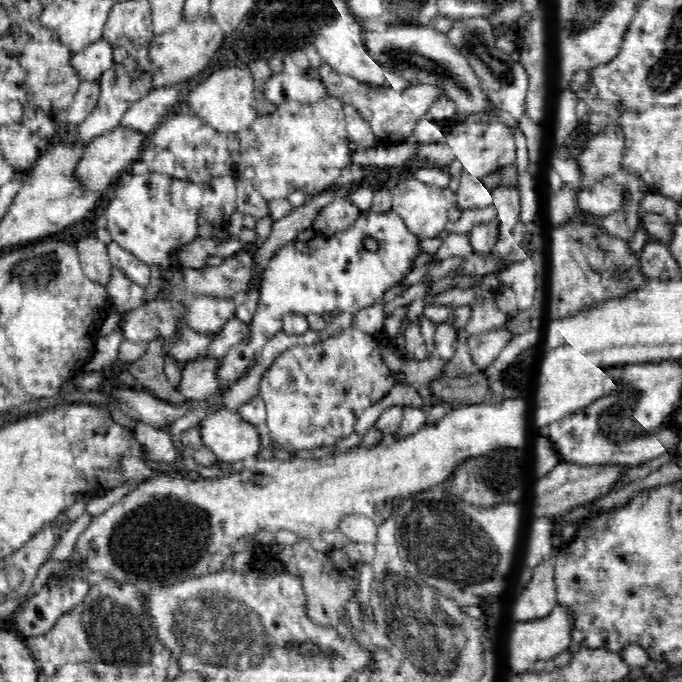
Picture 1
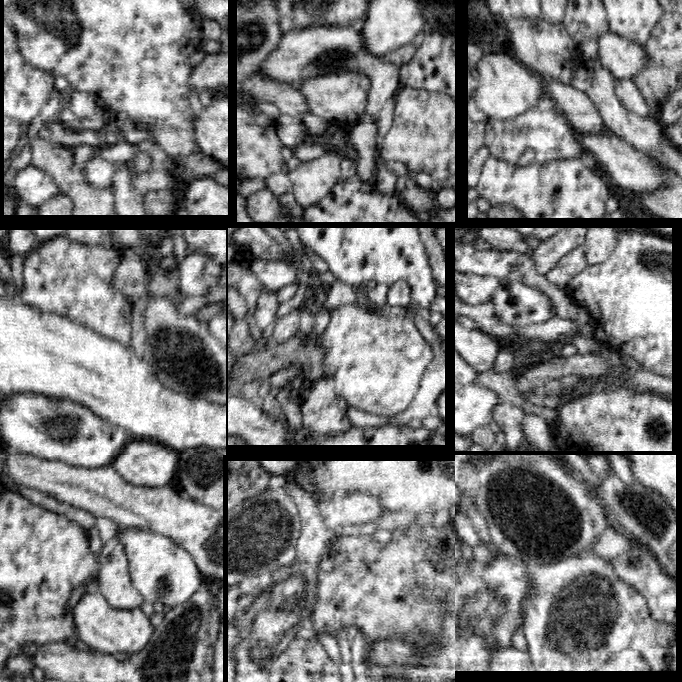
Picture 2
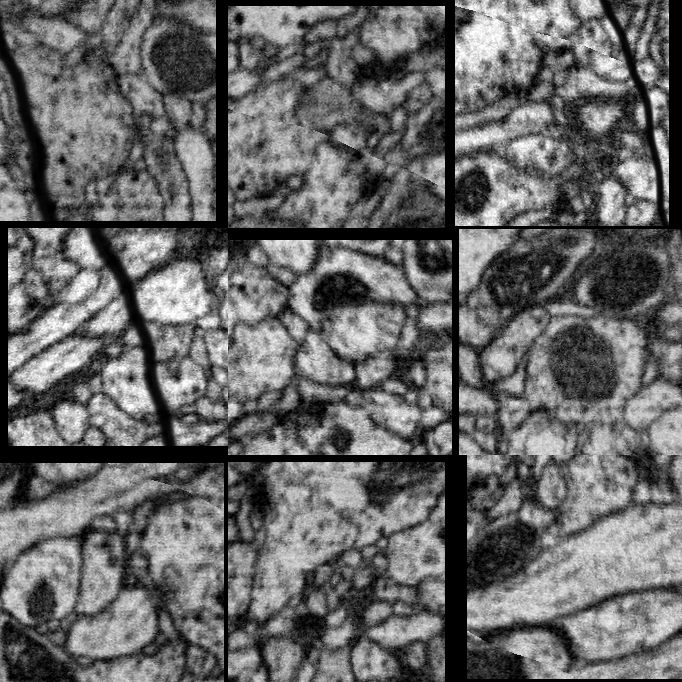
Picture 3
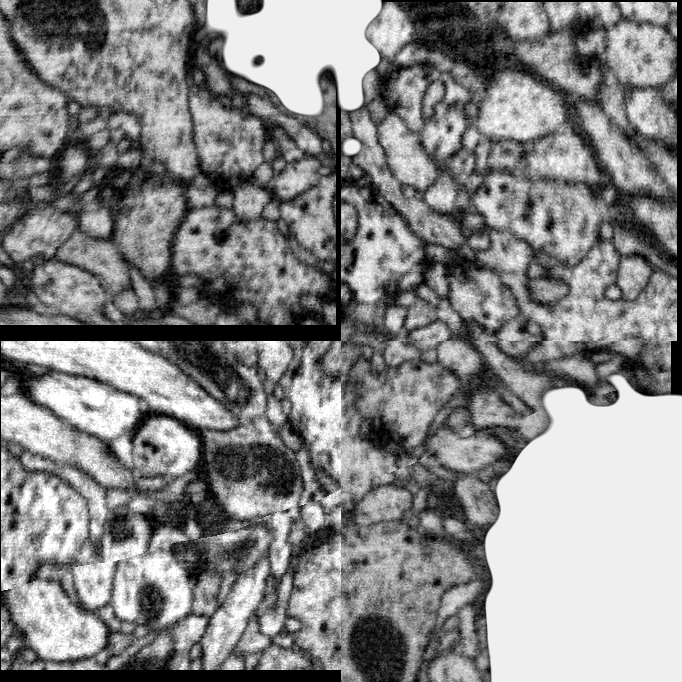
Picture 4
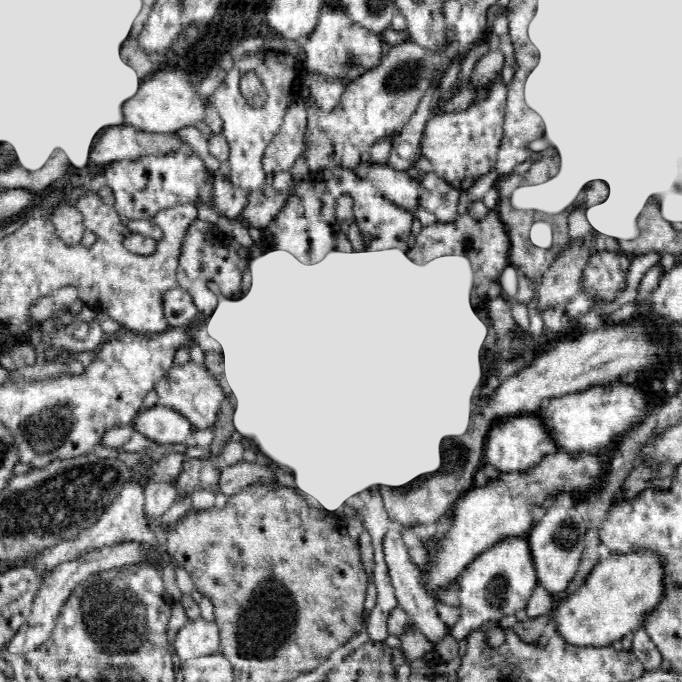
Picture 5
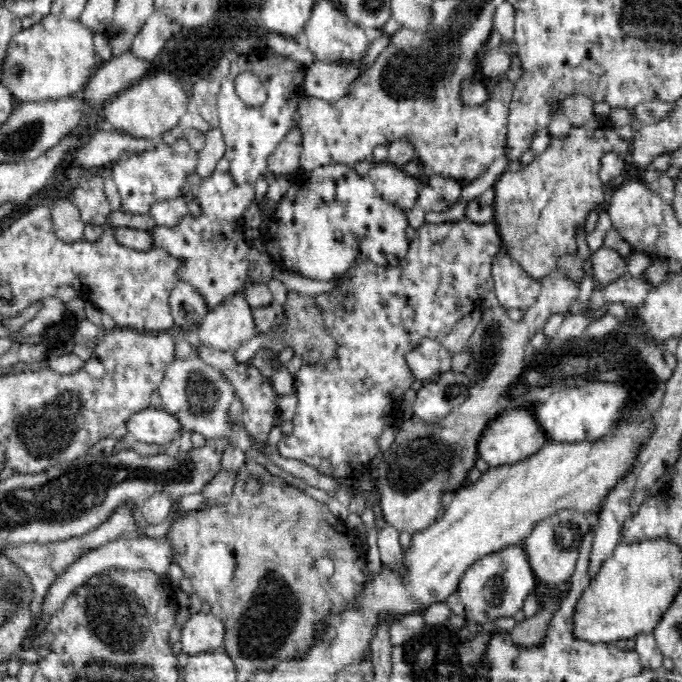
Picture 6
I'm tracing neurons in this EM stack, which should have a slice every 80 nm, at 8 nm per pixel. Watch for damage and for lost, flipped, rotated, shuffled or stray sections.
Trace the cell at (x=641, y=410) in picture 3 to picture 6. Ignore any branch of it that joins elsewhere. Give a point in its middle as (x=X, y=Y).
(x=202, y=632)

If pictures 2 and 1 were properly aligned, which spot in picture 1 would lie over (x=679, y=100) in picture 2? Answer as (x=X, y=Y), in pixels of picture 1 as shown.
(x=29, y=110)

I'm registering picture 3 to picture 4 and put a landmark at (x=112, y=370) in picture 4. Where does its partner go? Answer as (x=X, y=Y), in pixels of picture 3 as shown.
(x=584, y=582)

